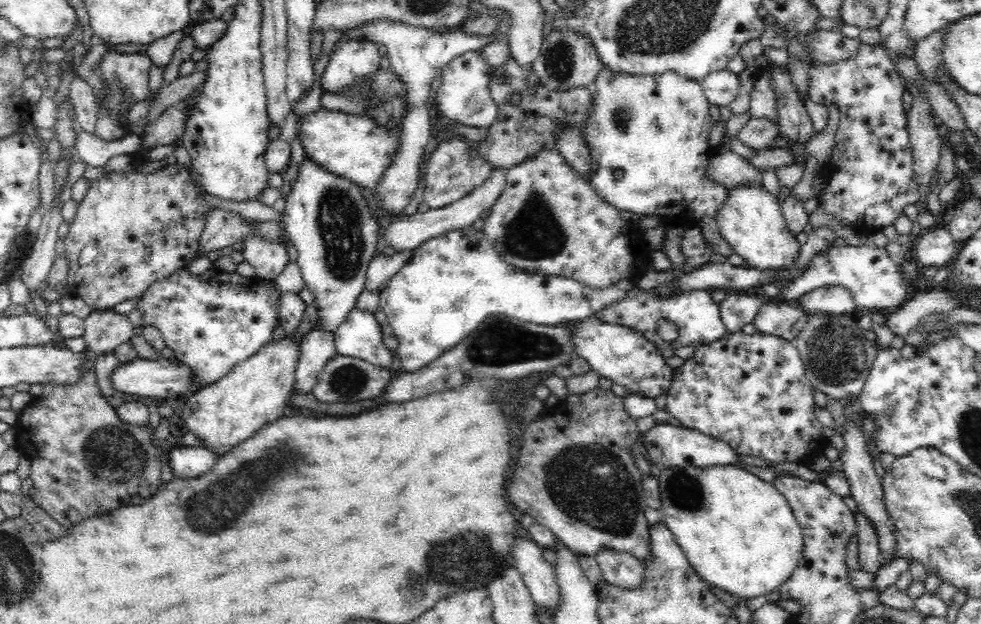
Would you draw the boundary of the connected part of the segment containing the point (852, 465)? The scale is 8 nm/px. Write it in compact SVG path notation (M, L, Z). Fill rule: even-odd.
M851 422L846 424L846 430L842 434L844 447L842 452L839 454L839 460L843 463L842 475L848 480L850 489L852 489L851 498L856 501L858 505L858 511L862 513L868 521L872 523L878 539L880 539L880 556L879 561L881 566L888 564L892 558L896 558L896 546L895 542L895 523L891 520L888 515L887 508L884 505L883 499L883 487L881 481L876 476L876 472L873 466L874 459L868 453L867 436L861 428L855 428Z

